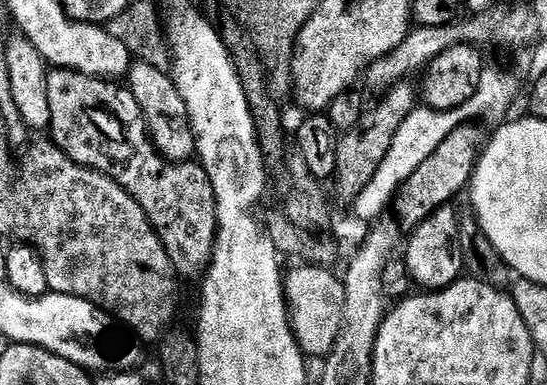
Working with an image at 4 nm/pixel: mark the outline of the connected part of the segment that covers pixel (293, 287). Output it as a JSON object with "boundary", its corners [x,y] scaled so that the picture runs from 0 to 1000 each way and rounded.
{"boundary":[[[547,688],[523,706],[517,758],[525,774],[525,816],[532,834],[532,862],[547,888],[556,925],[596,927],[609,909],[612,881],[625,844],[629,727],[612,717],[590,688]]]}

